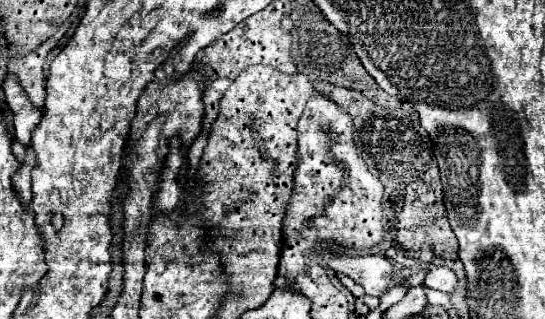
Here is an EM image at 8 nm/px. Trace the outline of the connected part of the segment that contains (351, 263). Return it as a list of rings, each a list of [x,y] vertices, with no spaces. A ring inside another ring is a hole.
[[[325,252],[325,262],[335,272],[351,276],[365,288],[369,296],[381,296],[393,280],[393,264],[387,256],[331,256]]]

